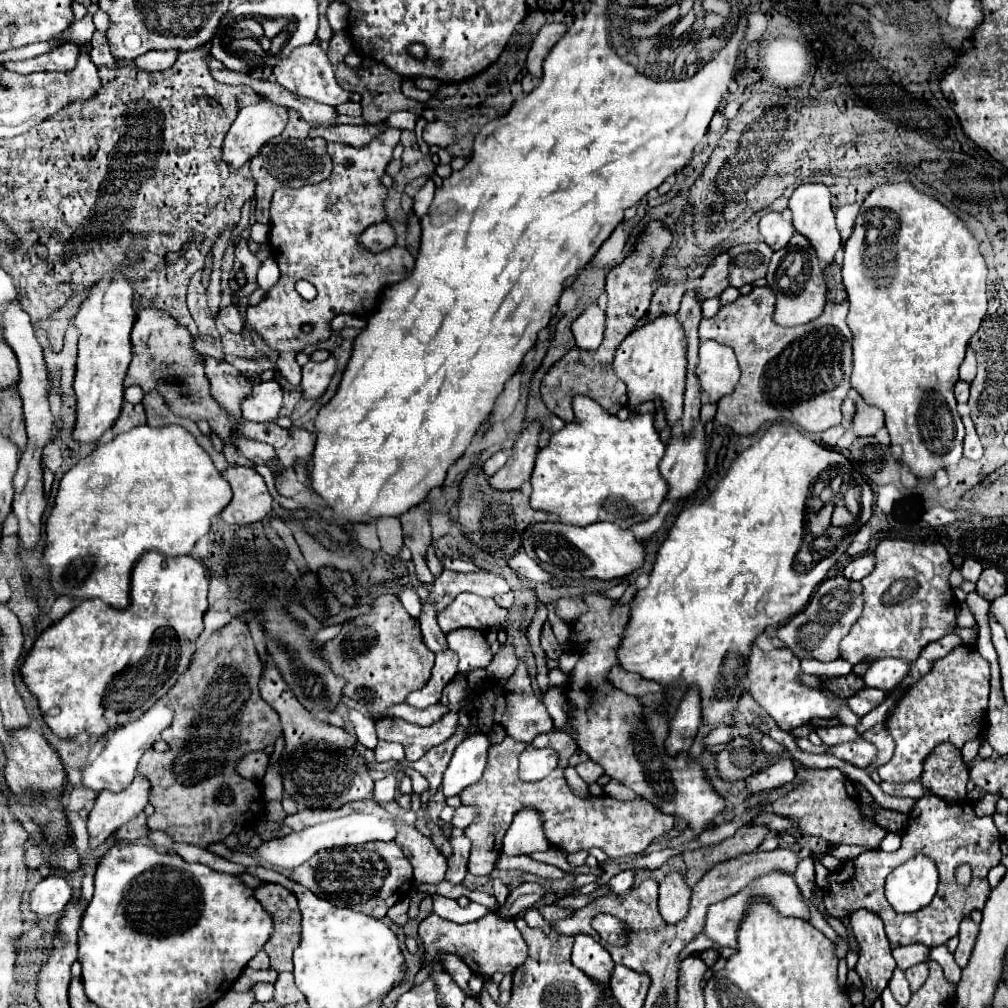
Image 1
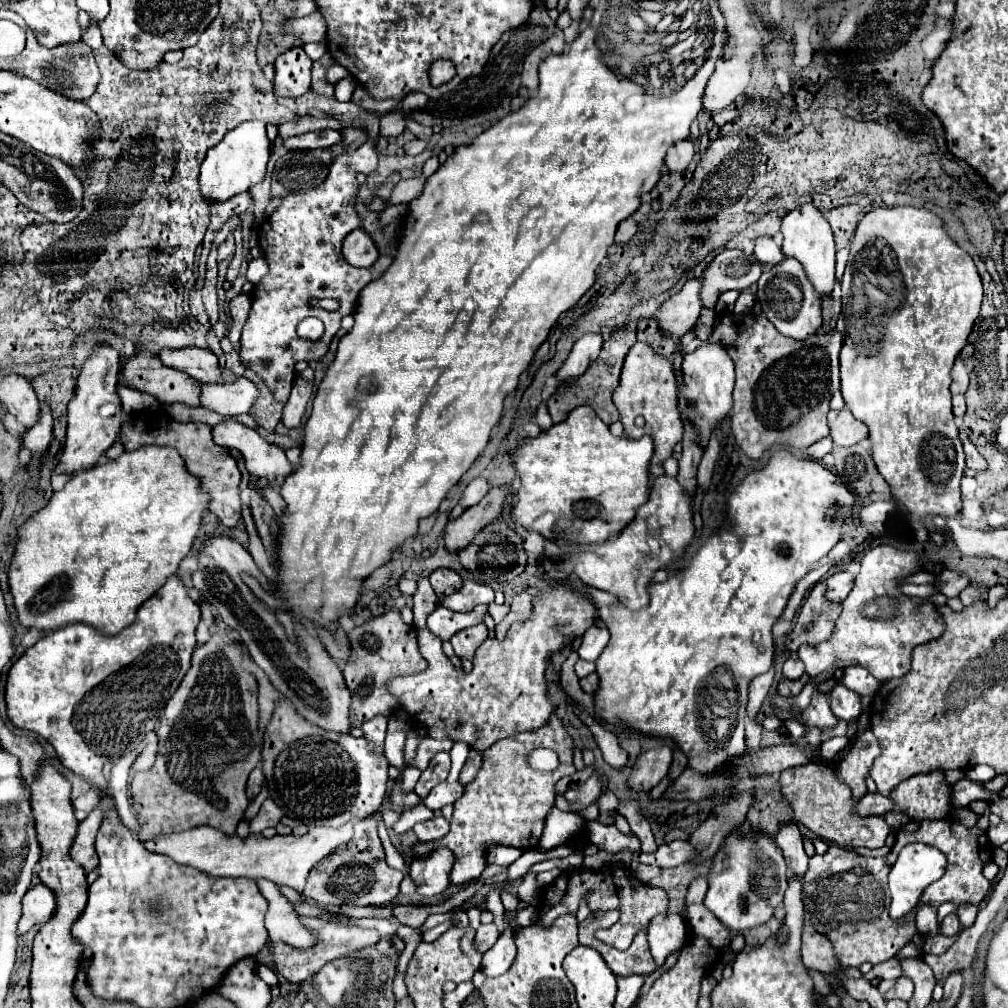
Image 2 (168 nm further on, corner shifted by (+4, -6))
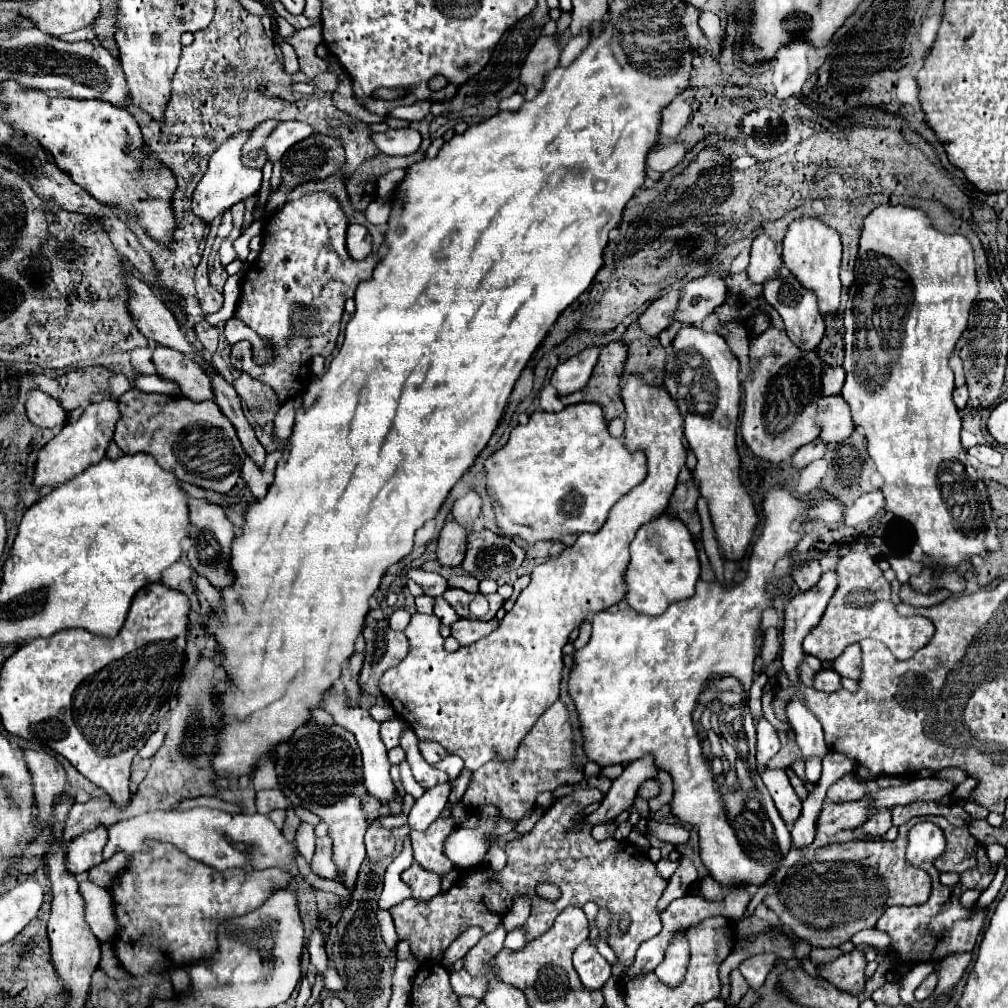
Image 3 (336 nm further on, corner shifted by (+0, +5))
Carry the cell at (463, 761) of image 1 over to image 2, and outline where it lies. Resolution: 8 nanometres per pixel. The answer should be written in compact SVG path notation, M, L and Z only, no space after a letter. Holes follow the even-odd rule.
M443 781L435 789L429 791L429 795L423 799L423 805L431 811L439 811L441 807L445 807L449 803L455 803L461 795L463 795L463 785L459 785L457 781L455 783Z

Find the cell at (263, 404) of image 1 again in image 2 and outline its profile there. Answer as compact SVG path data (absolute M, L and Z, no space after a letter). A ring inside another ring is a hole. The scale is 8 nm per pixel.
M241 377L235 383L201 385L199 401L201 407L207 407L221 415L239 415L251 409L251 403L255 403L257 393L257 387L249 379Z

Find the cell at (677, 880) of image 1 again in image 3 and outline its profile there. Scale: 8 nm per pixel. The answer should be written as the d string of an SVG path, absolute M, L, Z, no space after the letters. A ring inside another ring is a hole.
M679 934L677 938L671 940L671 944L667 946L665 958L663 962L655 968L655 974L661 982L675 986L683 980L685 970L689 964L689 948L687 948L687 938L685 934Z

